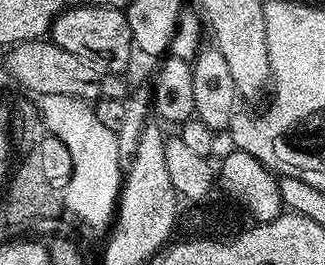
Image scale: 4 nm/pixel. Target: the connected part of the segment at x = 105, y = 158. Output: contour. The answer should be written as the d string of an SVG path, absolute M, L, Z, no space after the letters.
M40 96L39 115L45 120L49 134L61 143L64 154L73 162L73 176L63 189L63 207L78 215L89 227L108 228L115 218L117 196L121 194L121 166L117 132L106 129L95 117L92 106L84 99Z

